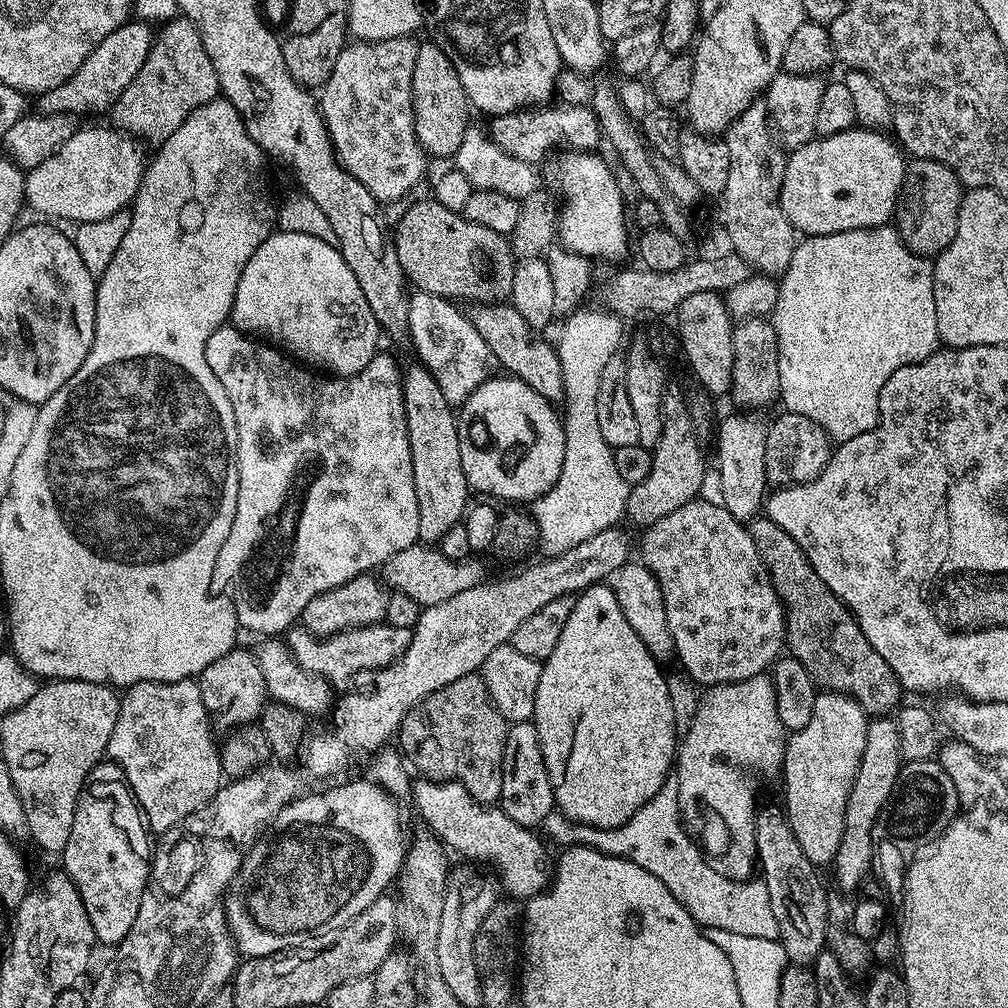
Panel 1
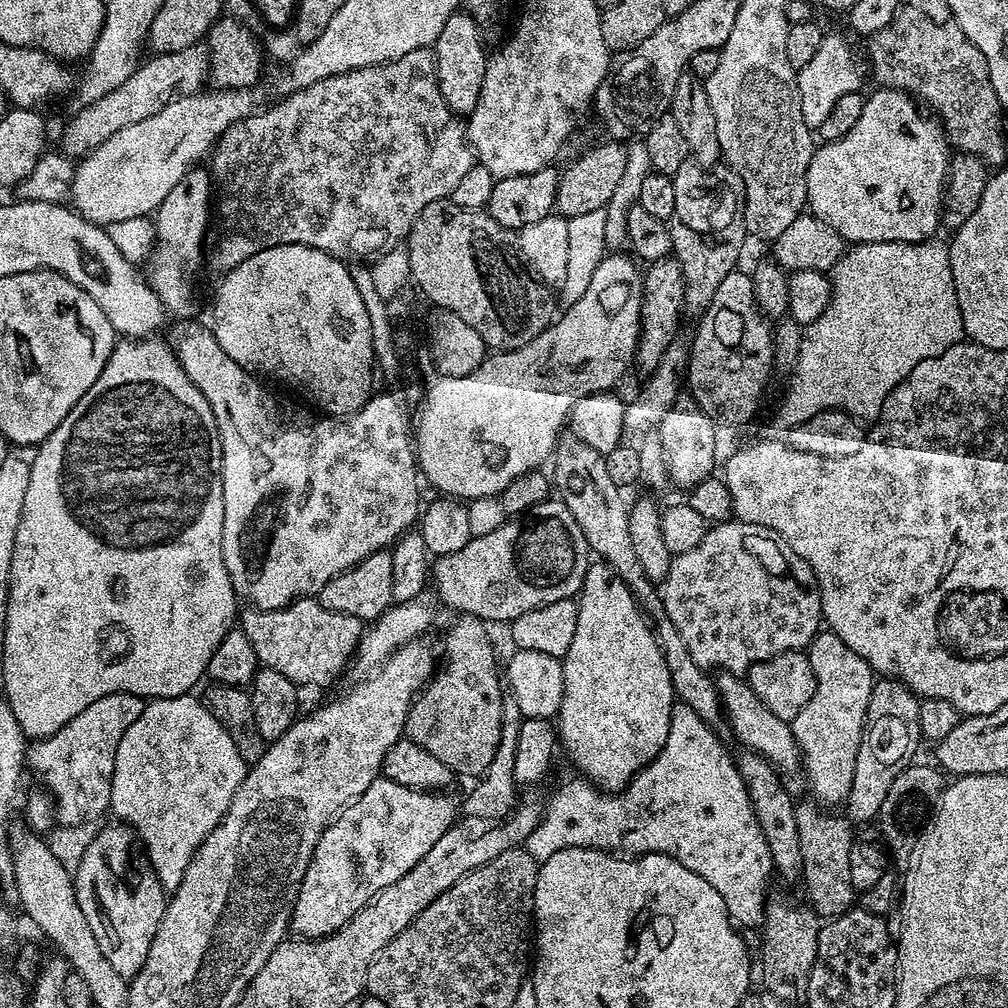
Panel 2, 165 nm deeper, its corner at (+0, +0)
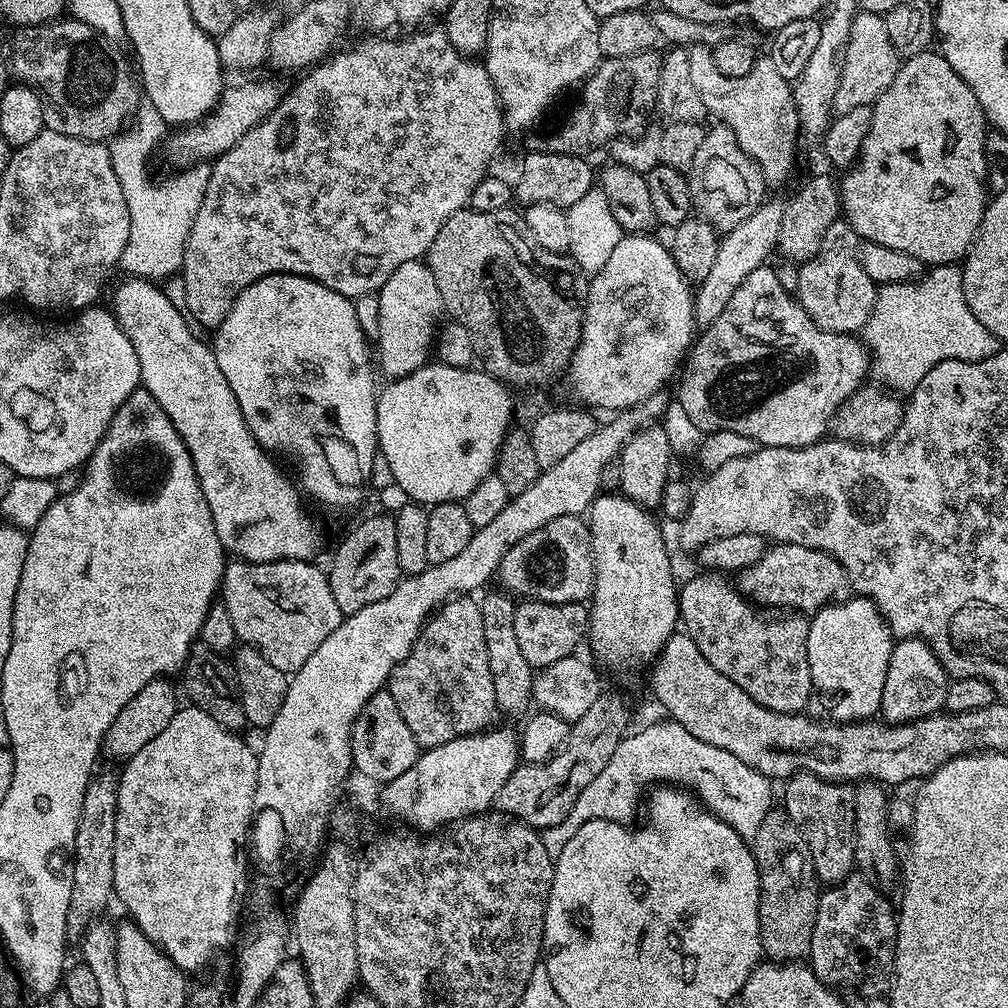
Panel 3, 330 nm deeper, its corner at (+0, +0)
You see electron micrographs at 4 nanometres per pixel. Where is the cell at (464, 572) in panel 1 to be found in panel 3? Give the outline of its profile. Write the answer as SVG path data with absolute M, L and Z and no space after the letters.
M563 516L546 522L534 534L526 534L502 558L498 569L499 587L516 598L551 604L575 604L591 597L596 582L592 561L592 539L580 516Z

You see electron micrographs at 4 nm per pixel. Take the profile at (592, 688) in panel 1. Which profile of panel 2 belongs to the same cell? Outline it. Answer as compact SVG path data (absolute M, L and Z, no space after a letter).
M603 562L589 563L586 570L584 585L580 587L578 593L578 626L574 630L574 638L570 641L570 650L562 657L564 666L564 693L558 713L558 740L568 751L570 759L576 763L576 768L581 777L589 784L600 789L601 792L618 792L632 781L637 772L641 772L652 759L659 754L662 746L666 746L666 734L670 734L670 718L674 707L674 693L670 682L670 670L666 670L666 658L662 654L660 644L656 640L656 633L652 630L652 625L648 623L640 607L636 604L632 592L622 582L622 578L616 576L615 570L608 567Z

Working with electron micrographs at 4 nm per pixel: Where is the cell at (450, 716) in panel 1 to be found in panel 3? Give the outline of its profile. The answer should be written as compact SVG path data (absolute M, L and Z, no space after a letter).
M465 594L447 600L420 629L410 654L390 674L386 690L398 706L398 714L410 726L410 734L419 742L421 749L442 746L454 738L485 731L498 716L494 698L494 678L490 674L490 661L486 659L486 637L482 631L480 605L471 595Z

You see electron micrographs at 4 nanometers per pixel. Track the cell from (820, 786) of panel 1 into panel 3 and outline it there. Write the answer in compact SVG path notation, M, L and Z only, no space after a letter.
M853 595L847 600L829 602L808 621L806 650L810 662L812 693L807 711L817 720L834 724L851 724L857 720L871 720L879 713L882 702L882 685L886 682L886 666L890 666L890 654L894 637L882 618L878 606L864 596Z

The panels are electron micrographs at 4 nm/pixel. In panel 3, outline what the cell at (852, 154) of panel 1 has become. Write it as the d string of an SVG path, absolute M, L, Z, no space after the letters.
M929 50L920 52L916 56L909 56L903 61L890 86L879 96L872 105L872 117L870 118L870 134L866 134L866 142L862 142L860 157L851 170L843 173L844 180L840 185L840 206L843 219L856 231L861 241L877 243L878 246L890 247L891 250L904 251L908 255L920 261L924 266L938 264L956 264L963 261L968 255L968 250L976 240L976 232L984 217L985 207L990 199L988 183L988 170L990 167L989 153L984 150L984 137L986 135L986 121L982 106L978 106L978 98L974 98L974 90L958 78L955 69L946 62L939 51Z

